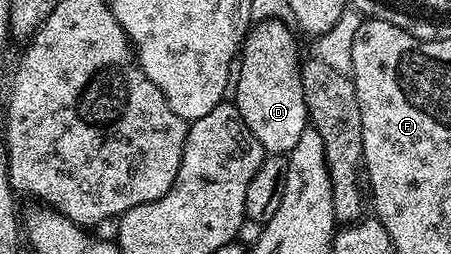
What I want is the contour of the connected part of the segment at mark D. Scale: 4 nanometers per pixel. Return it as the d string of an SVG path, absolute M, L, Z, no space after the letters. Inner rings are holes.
M281 19L272 21L258 21L249 30L245 44L239 50L239 64L235 69L235 104L243 123L259 139L259 143L269 155L288 155L299 143L299 135L310 124L309 112L303 99L303 83L301 82L301 66L303 57L297 54L297 41L291 30Z

